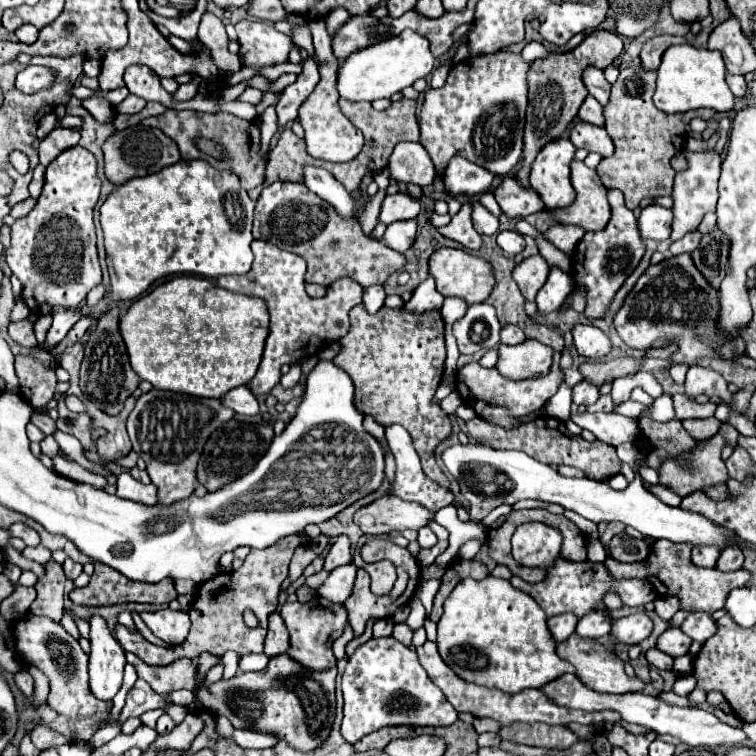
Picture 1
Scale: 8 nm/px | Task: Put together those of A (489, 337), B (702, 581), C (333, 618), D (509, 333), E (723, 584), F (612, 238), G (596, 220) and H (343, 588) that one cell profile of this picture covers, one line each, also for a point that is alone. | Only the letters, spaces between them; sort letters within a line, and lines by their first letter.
A
B E
C
D
F
G
H

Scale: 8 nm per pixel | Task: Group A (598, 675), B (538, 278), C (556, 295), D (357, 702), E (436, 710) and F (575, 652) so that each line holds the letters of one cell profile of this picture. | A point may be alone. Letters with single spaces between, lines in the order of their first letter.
A F
B
C
D E

